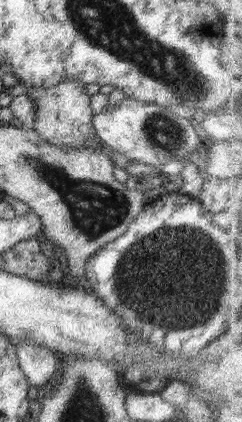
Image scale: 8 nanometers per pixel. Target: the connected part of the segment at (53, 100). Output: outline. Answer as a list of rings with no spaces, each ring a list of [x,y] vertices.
[[[78,80],[63,81],[49,88],[29,87],[25,93],[32,98],[35,105],[35,120],[32,125],[44,141],[60,147],[89,147],[90,141],[96,136],[92,125],[93,115],[90,108],[90,95],[84,83]]]

